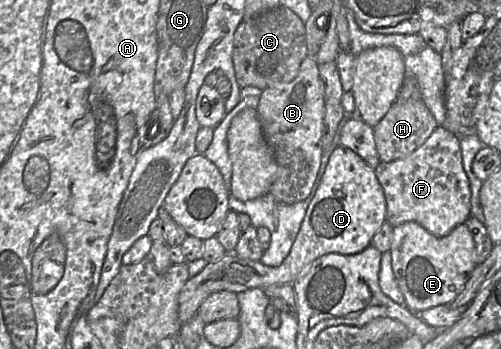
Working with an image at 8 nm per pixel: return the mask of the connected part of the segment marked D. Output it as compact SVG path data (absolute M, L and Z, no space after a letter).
M337 146L325 168L315 196L311 200L290 253L278 267L227 253L216 262L207 263L197 275L190 277L178 296L178 318L184 324L198 312L202 302L218 291L244 292L271 285L293 284L318 258L330 253L357 254L371 245L374 235L386 222L386 199L373 170L359 155Z

